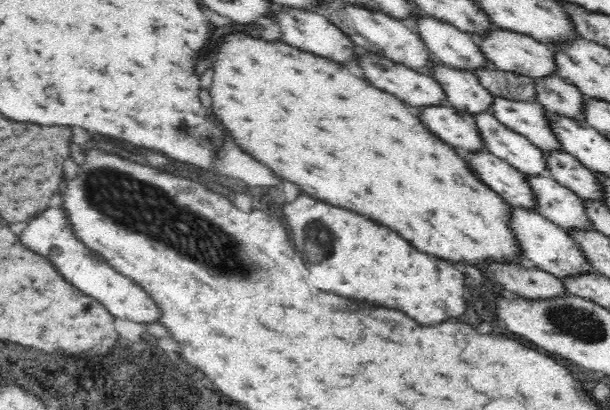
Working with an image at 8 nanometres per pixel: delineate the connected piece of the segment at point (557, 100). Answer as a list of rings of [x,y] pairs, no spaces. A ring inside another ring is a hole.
[[[555,71],[532,77],[534,101],[548,109],[561,111],[564,115],[583,119],[580,116],[580,97],[583,93]]]

